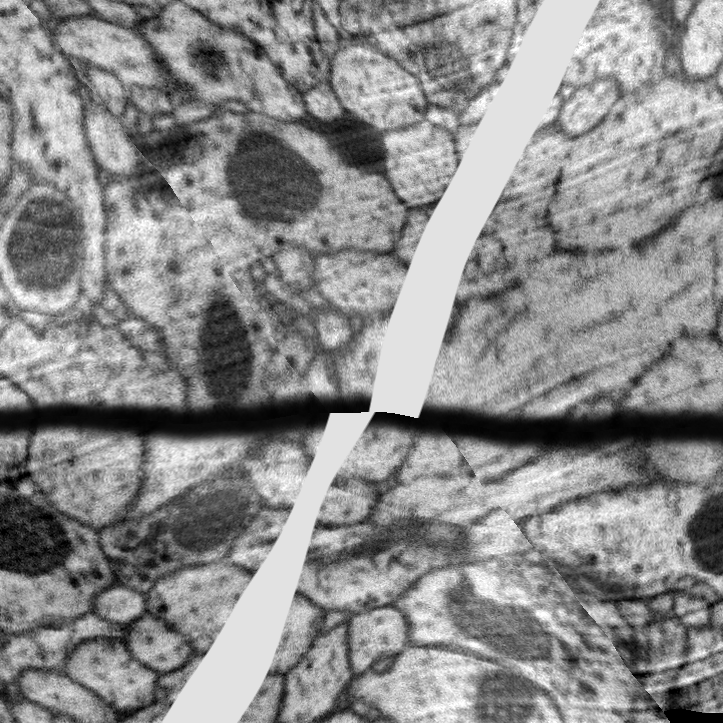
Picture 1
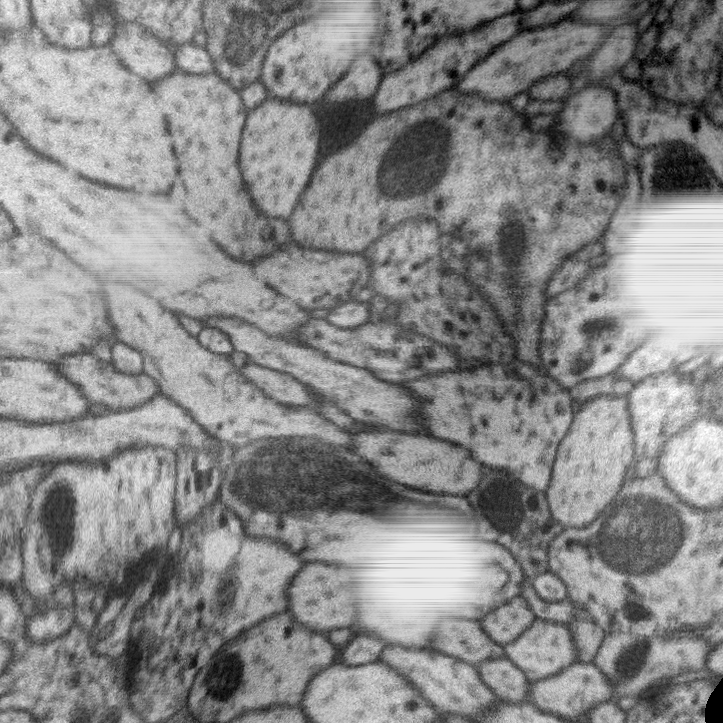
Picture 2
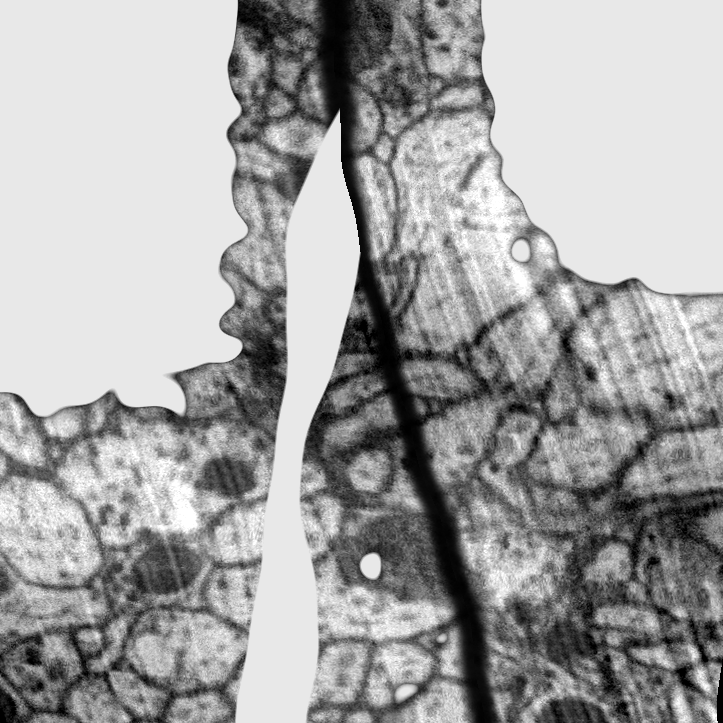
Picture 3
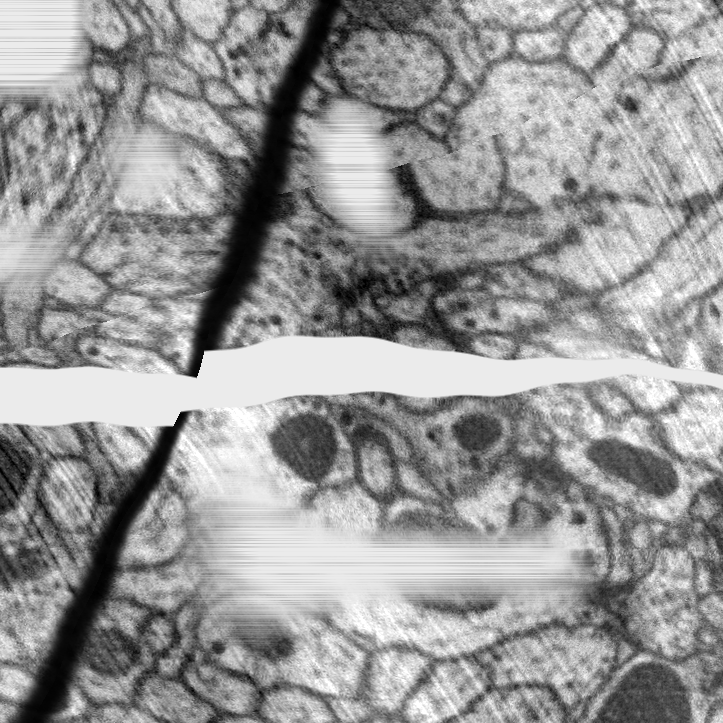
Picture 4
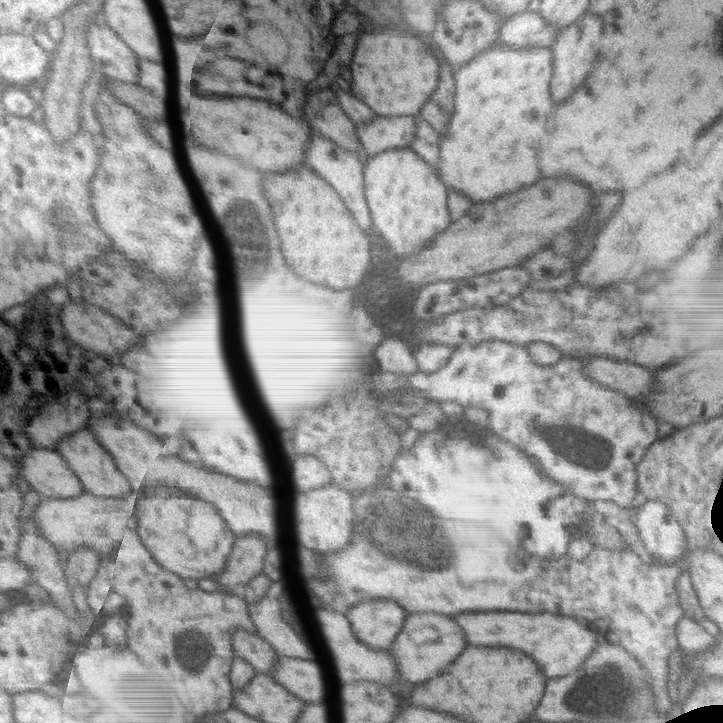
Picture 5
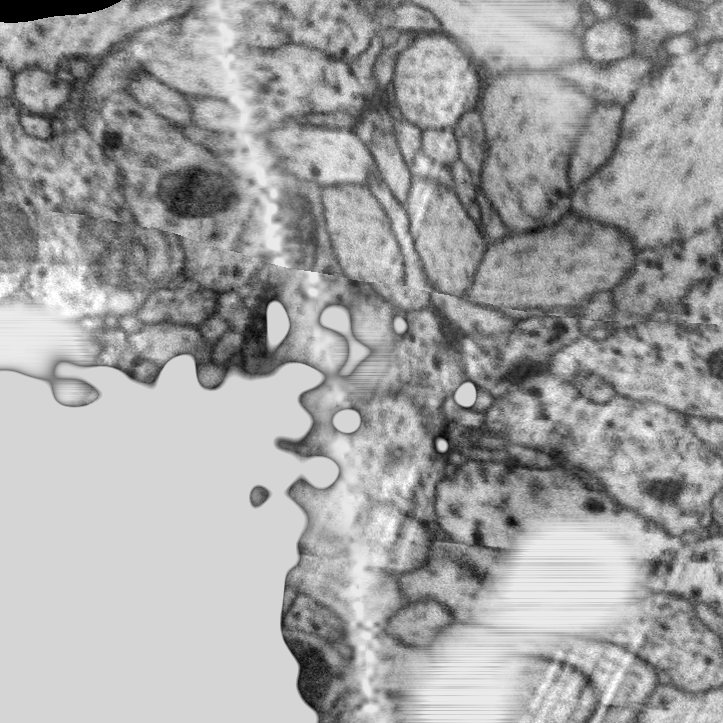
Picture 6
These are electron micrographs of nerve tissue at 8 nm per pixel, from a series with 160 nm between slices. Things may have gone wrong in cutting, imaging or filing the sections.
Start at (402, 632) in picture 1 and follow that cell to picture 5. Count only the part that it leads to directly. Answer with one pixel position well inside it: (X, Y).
(430, 643)

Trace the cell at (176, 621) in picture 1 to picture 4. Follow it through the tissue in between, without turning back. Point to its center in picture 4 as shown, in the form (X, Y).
(268, 639)

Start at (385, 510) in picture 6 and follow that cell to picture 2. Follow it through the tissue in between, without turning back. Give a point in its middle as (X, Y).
(423, 462)

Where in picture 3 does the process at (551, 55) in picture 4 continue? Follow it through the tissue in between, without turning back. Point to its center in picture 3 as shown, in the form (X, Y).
(465, 96)

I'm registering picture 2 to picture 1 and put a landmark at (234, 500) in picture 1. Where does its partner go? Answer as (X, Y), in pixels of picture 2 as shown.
(505, 494)

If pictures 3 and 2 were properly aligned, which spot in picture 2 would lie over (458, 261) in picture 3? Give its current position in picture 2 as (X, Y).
(162, 225)

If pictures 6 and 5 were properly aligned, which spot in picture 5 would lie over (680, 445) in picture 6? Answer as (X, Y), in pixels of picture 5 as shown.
(610, 403)

